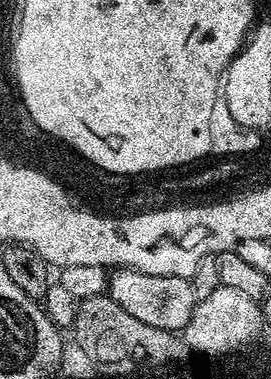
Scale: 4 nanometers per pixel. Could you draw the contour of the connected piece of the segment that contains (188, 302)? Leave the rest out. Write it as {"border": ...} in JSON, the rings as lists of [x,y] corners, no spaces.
{"border":[[[122,267],[108,277],[107,292],[115,302],[119,302],[119,306],[123,306],[123,310],[127,310],[127,314],[139,318],[139,322],[177,334],[188,326],[199,301],[198,294],[193,293],[193,282],[184,276],[160,276]]]}

